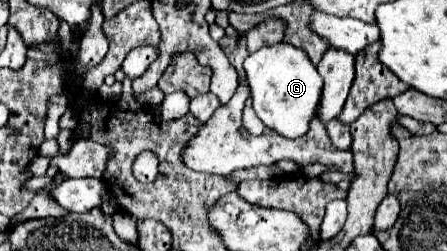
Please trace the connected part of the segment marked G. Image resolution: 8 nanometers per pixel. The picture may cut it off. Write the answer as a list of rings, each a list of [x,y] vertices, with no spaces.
[[[291,44],[263,46],[245,60],[245,72],[251,86],[253,108],[259,120],[283,138],[299,138],[309,130],[309,122],[317,116],[323,78],[311,64],[309,56]]]

